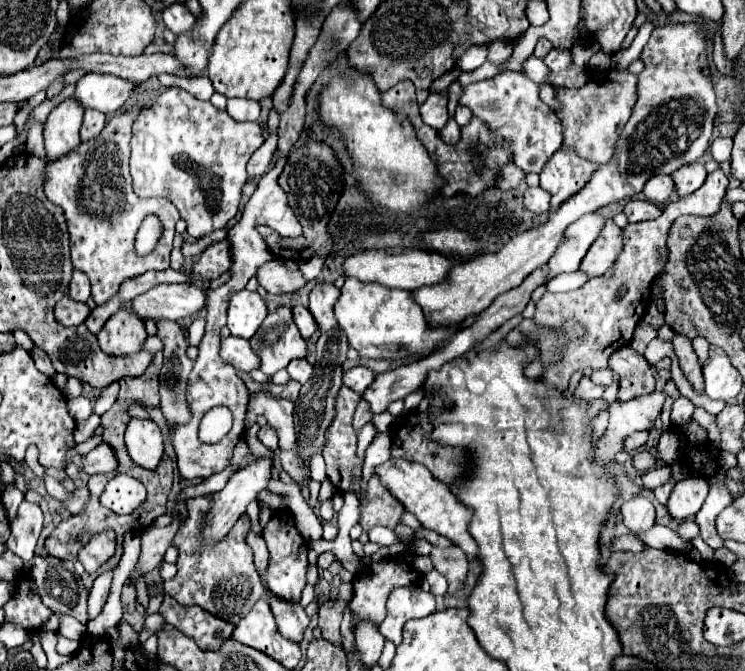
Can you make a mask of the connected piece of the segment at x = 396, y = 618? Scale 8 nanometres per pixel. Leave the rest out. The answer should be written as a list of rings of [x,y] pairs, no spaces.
[[[399,588],[389,596],[387,618],[379,626],[379,632],[385,640],[399,646],[403,624],[411,618],[425,618],[433,612],[435,612],[433,594],[427,594],[421,588]]]

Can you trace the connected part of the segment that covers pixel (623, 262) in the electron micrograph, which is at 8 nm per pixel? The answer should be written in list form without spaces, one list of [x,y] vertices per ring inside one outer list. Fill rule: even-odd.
[[[723,170],[711,172],[699,190],[695,190],[691,196],[671,202],[659,218],[647,220],[647,222],[637,222],[637,224],[627,224],[623,228],[623,250],[621,250],[619,258],[615,260],[615,266],[611,266],[603,276],[589,280],[579,290],[571,290],[565,294],[545,292],[545,296],[537,302],[537,308],[535,308],[535,326],[559,332],[565,326],[565,322],[571,320],[571,322],[581,324],[583,336],[575,338],[573,342],[567,342],[565,350],[563,350],[563,360],[547,366],[537,380],[543,380],[547,386],[555,384],[559,390],[565,390],[575,372],[585,370],[585,368],[591,368],[591,370],[605,368],[611,354],[629,344],[629,340],[635,332],[635,326],[639,324],[639,320],[645,314],[645,308],[649,306],[651,284],[657,278],[657,274],[661,272],[661,266],[665,262],[661,258],[661,254],[669,254],[667,232],[669,232],[671,224],[683,214],[713,216],[715,212],[719,212],[721,200],[725,196],[727,188],[729,188],[729,176]],[[623,284],[627,284],[629,292],[623,300],[615,300],[615,292]]]

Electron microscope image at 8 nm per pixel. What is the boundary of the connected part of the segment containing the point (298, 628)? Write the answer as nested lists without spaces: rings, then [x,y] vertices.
[[[269,596],[269,606],[271,606],[273,616],[277,620],[279,632],[287,640],[301,644],[303,632],[309,624],[309,616],[305,614],[303,606],[301,604],[283,604],[283,600],[275,600],[275,596]]]

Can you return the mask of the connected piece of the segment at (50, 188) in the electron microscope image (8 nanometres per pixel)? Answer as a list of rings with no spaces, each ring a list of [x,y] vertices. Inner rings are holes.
[[[133,108],[117,118],[111,118],[99,136],[81,142],[75,150],[57,160],[47,160],[45,166],[45,194],[65,212],[73,266],[89,276],[91,298],[97,306],[111,300],[125,280],[147,270],[167,270],[171,264],[169,256],[173,250],[175,222],[179,220],[177,208],[163,198],[141,200],[131,188],[129,140],[131,124],[139,112],[139,108]],[[147,214],[157,218],[161,216],[163,236],[151,254],[137,256],[133,246],[135,234]]]

